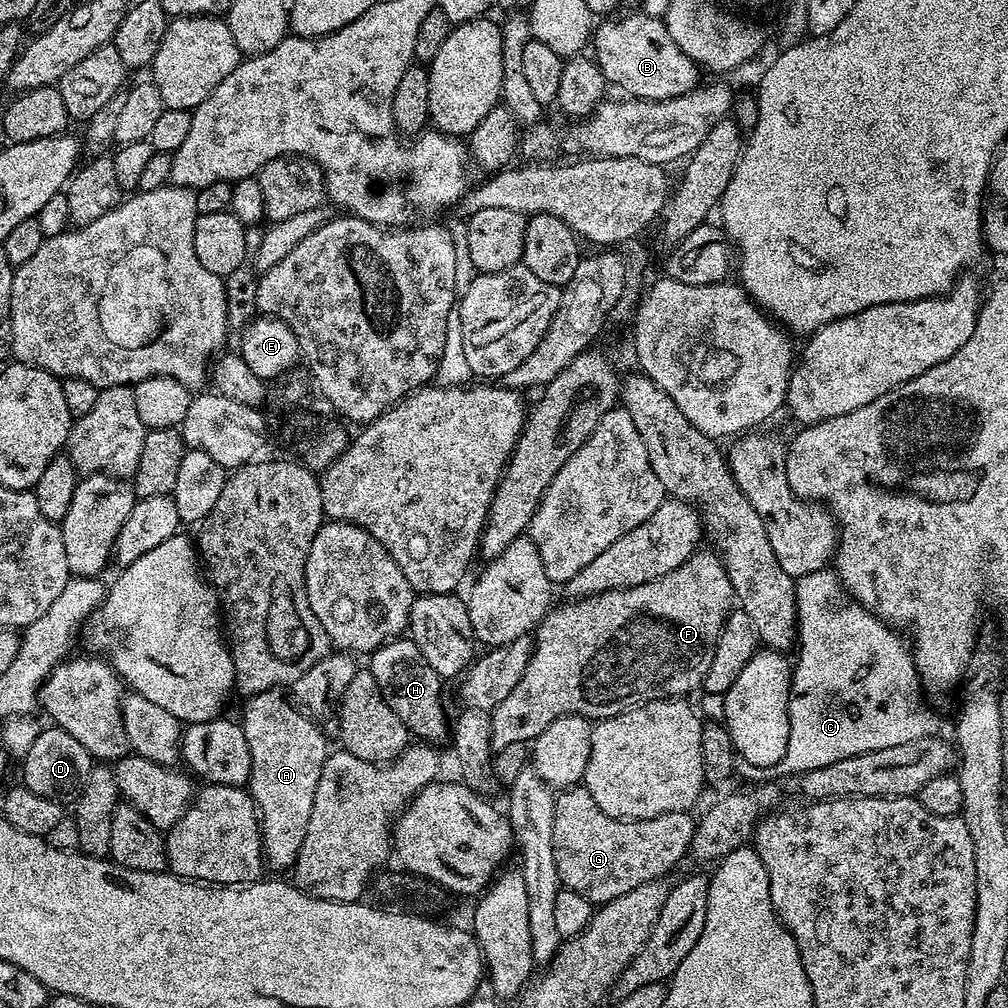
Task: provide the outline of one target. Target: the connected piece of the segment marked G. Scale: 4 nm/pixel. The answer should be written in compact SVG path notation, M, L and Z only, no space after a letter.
M573 786L563 789L557 795L556 809L554 810L554 830L553 830L553 848L554 859L557 863L557 872L560 875L560 883L569 892L577 892L582 894L582 898L586 898L593 906L599 906L610 902L614 898L618 898L622 894L626 894L630 890L634 890L634 886L642 886L642 882L650 882L651 880L659 880L667 877L668 871L688 856L688 847L692 844L694 838L694 830L696 829L696 820L691 817L688 812L667 812L666 814L658 814L654 818L646 818L645 820L619 820L610 814L600 812L598 810L598 802L594 802L594 798L590 798L590 794L582 786Z

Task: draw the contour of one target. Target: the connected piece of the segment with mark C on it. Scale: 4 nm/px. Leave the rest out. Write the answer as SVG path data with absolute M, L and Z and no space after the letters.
M835 571L796 580L796 622L798 651L796 660L794 656L792 690L788 694L790 742L782 761L785 773L818 770L830 766L830 762L842 762L842 758L902 746L902 742L914 742L937 731L936 716L924 705L926 692L916 673L913 649L897 629L866 611L861 604L849 602Z

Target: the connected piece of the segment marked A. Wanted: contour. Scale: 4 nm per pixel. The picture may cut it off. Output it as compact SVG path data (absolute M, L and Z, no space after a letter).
M283 691L259 692L257 696L247 697L245 704L248 705L244 708L242 727L252 763L252 773L248 776L246 787L252 793L252 800L256 803L260 818L260 841L264 847L264 858L269 869L288 870L298 858L298 850L302 850L302 842L306 838L315 790L322 775L323 764L330 753L329 737L323 727L307 712L297 707Z

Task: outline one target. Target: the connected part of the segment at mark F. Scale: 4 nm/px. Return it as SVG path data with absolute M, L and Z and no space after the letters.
M697 550L678 570L670 570L670 574L662 574L662 578L564 603L568 604L557 603L548 609L540 627L535 629L532 657L522 678L518 678L514 690L490 713L493 749L510 746L510 742L528 744L536 740L554 718L617 716L647 700L687 697L687 692L703 685L706 670L710 670L710 662L714 662L720 630L734 608L734 593L719 555L712 550Z

